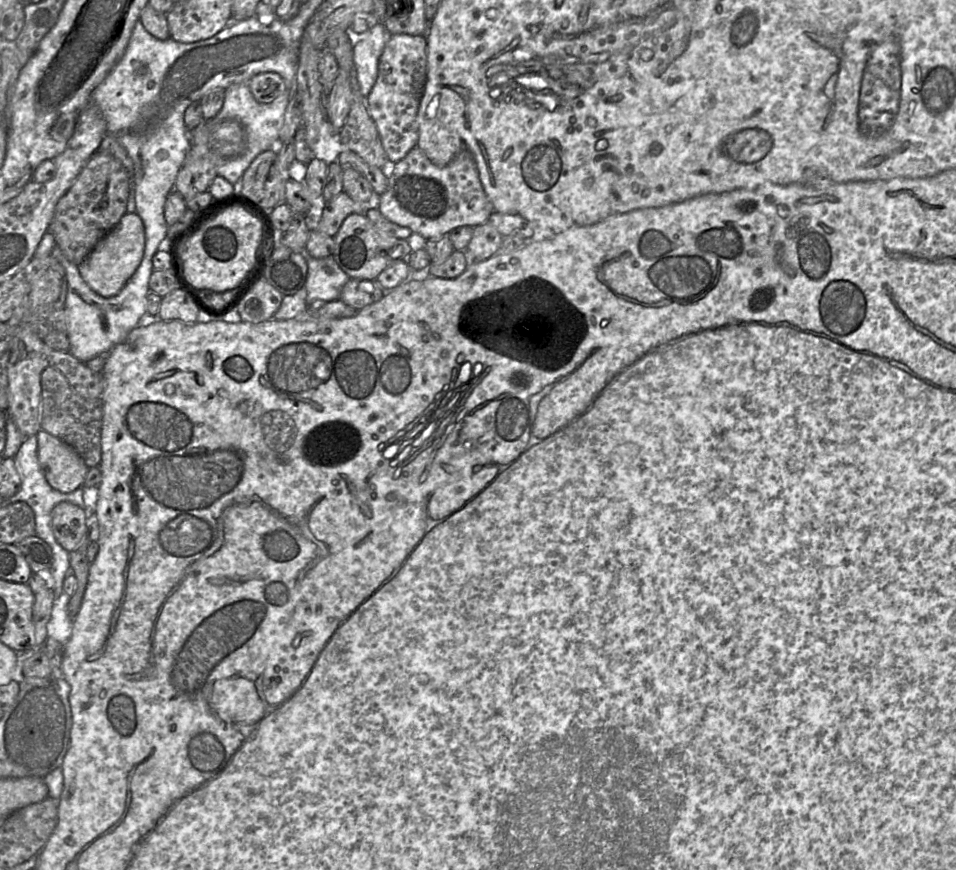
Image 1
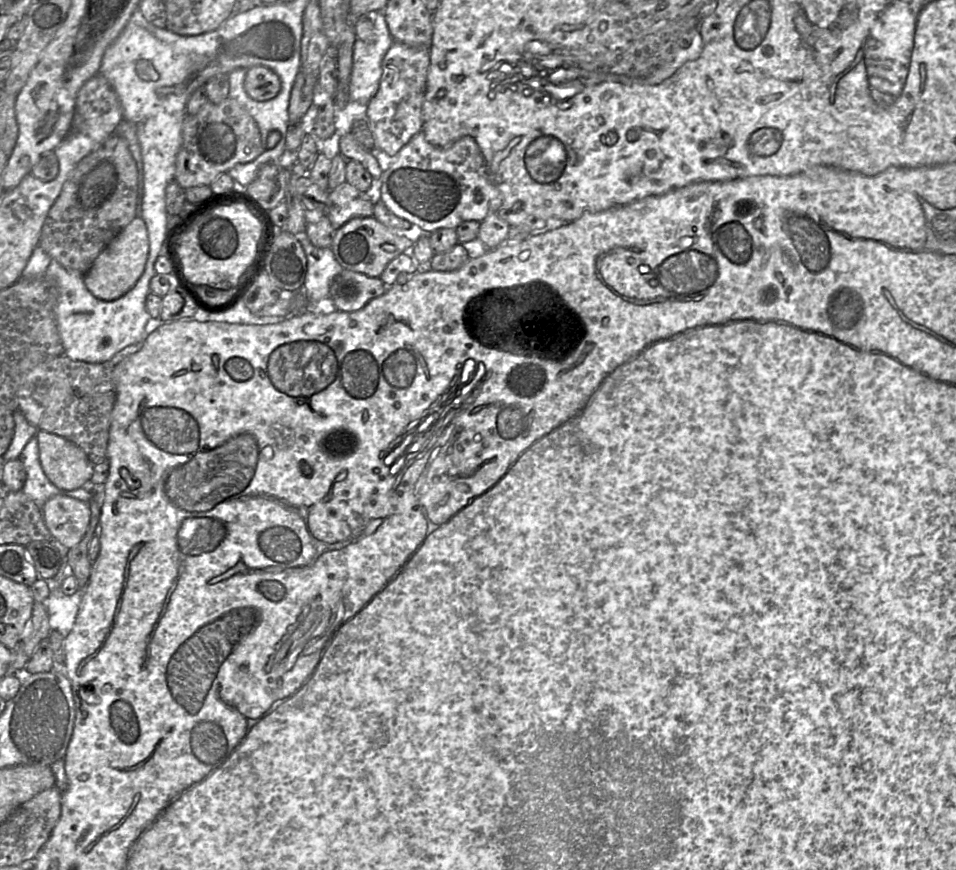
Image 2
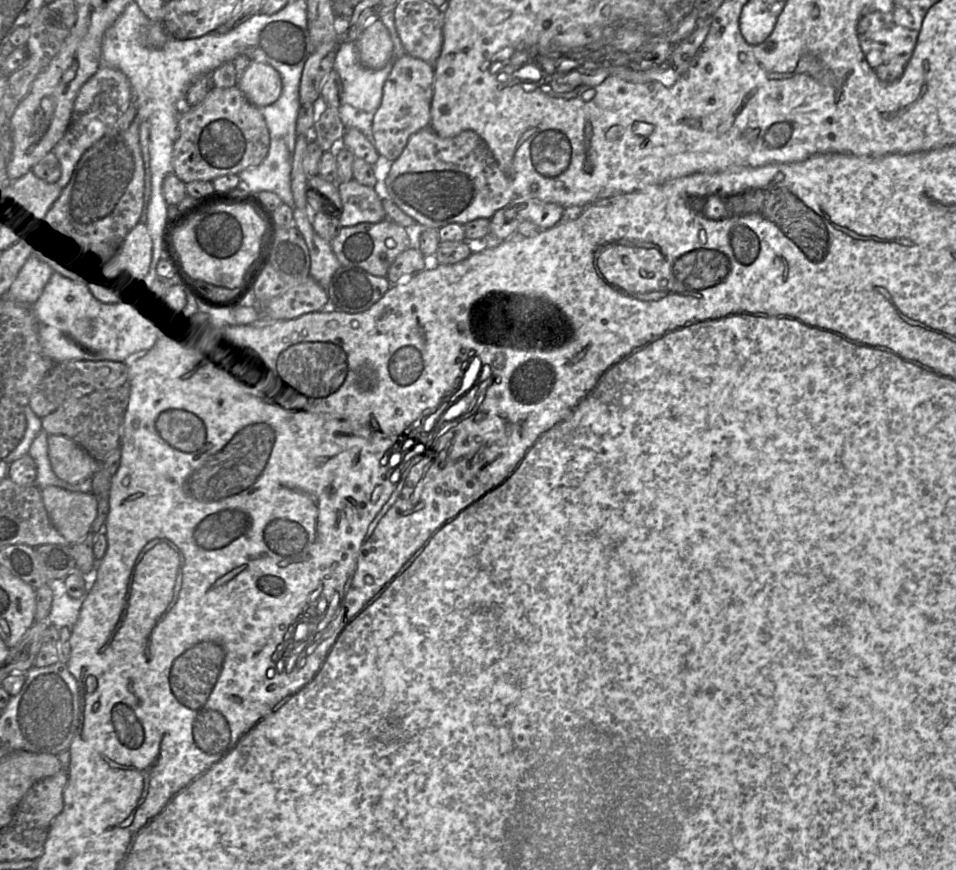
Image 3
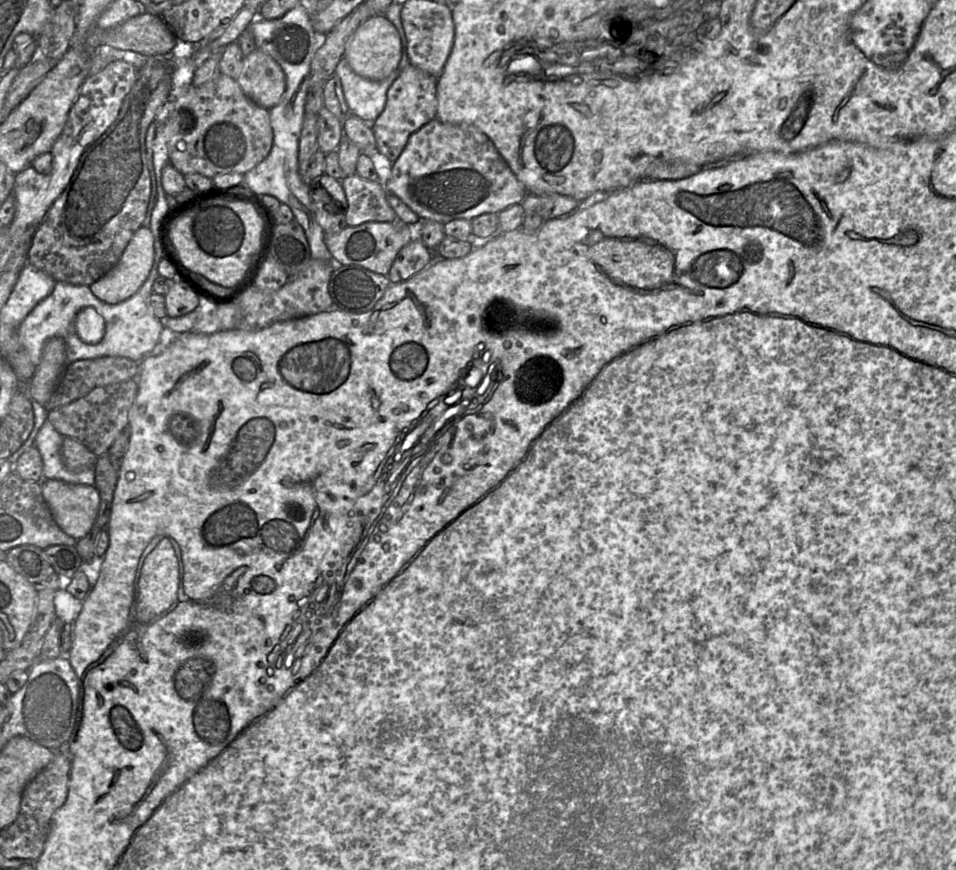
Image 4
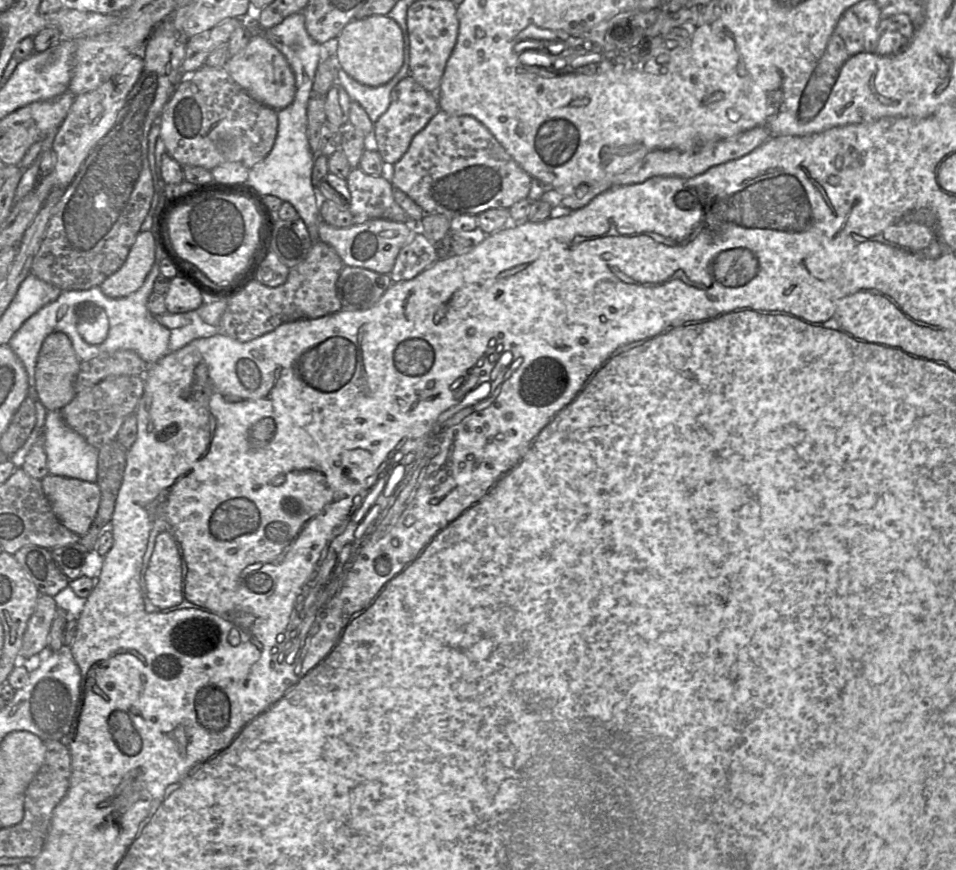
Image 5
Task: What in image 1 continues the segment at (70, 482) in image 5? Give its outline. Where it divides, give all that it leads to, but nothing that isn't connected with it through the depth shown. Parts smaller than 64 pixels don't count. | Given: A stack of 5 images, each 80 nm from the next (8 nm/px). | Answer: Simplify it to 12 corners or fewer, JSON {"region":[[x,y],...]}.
{"region":[[70,502],[51,511],[56,541],[68,552],[87,538],[90,511]]}

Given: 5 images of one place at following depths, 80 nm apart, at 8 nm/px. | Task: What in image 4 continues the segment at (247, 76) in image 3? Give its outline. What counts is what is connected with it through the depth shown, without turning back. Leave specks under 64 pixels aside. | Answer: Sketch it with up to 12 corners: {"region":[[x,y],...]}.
{"region":[[258,48],[243,58],[236,81],[265,109],[286,89],[281,66]]}

